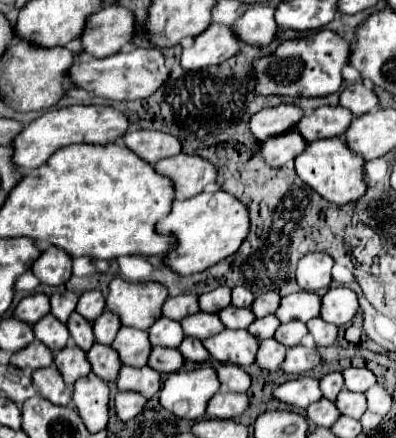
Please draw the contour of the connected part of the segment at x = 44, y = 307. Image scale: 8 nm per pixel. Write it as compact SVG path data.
M34 293L24 297L18 307L16 307L16 317L22 319L24 323L34 325L36 321L40 321L44 315L50 313L50 297L44 293Z

